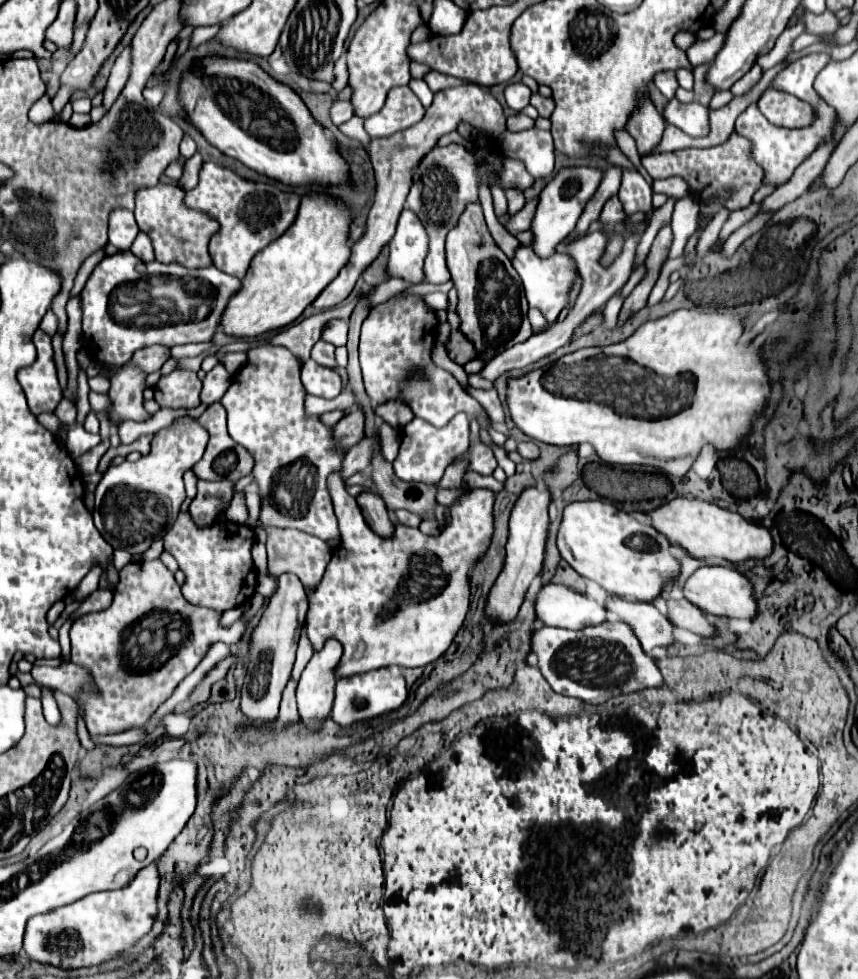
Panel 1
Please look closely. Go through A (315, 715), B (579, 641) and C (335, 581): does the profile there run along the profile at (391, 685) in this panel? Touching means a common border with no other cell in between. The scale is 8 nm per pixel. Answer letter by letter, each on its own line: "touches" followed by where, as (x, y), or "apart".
A: touches (334, 697)
B: apart
C: touches (364, 672)

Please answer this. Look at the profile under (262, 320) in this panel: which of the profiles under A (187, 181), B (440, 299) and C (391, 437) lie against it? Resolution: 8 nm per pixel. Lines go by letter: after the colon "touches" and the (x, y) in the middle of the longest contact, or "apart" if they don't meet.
A: apart
B: apart
C: apart

